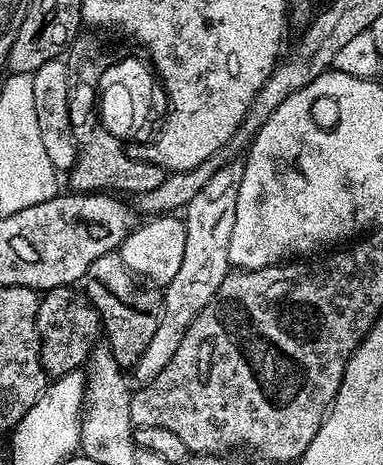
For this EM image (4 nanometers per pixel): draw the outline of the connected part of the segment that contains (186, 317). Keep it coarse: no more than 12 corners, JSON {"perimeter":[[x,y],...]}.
{"perimeter":[[222,163],[183,210],[183,263],[131,369],[150,384],[215,298],[244,163]]}

